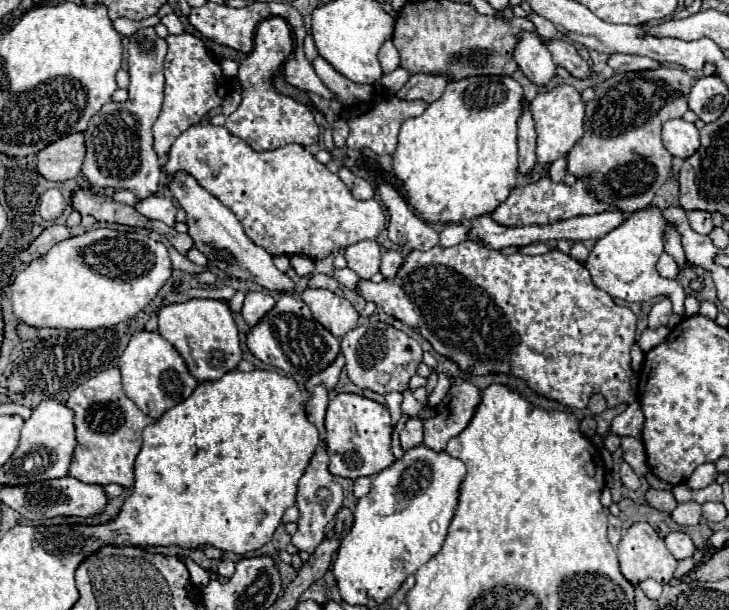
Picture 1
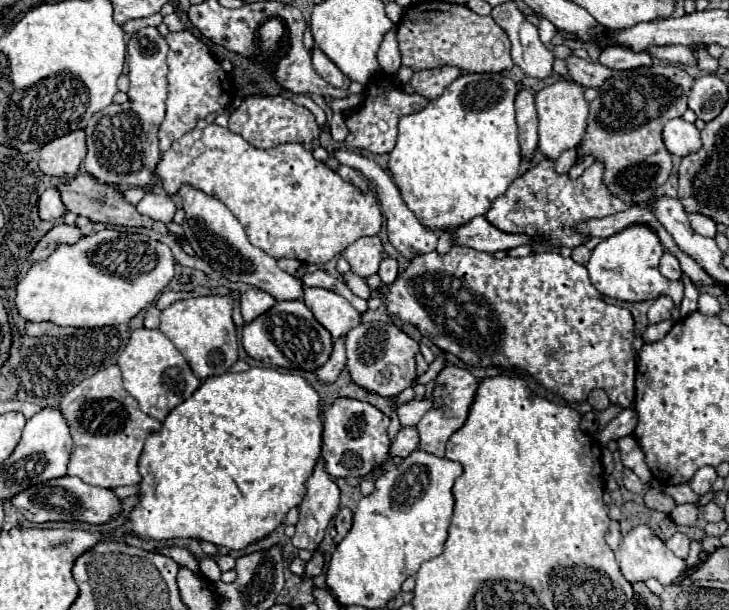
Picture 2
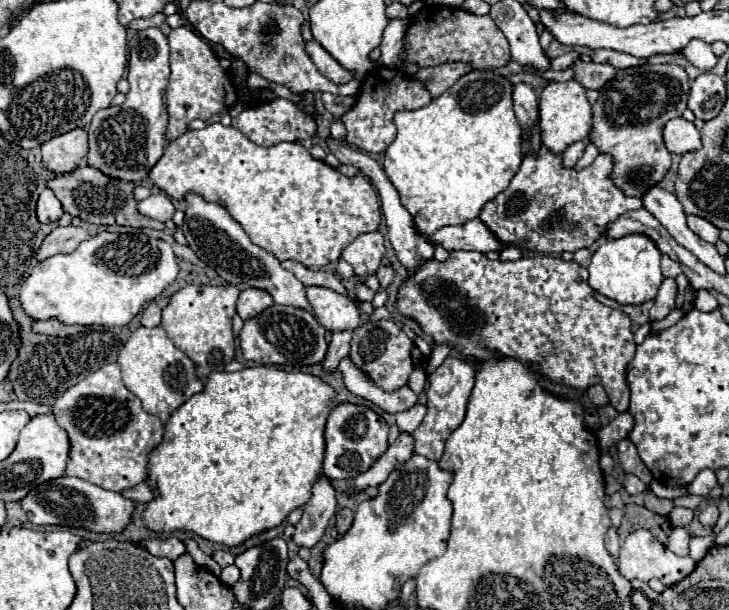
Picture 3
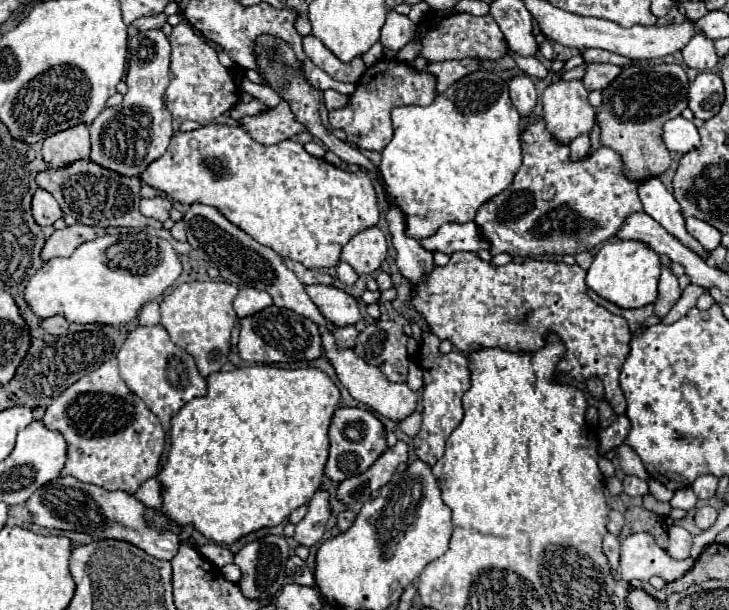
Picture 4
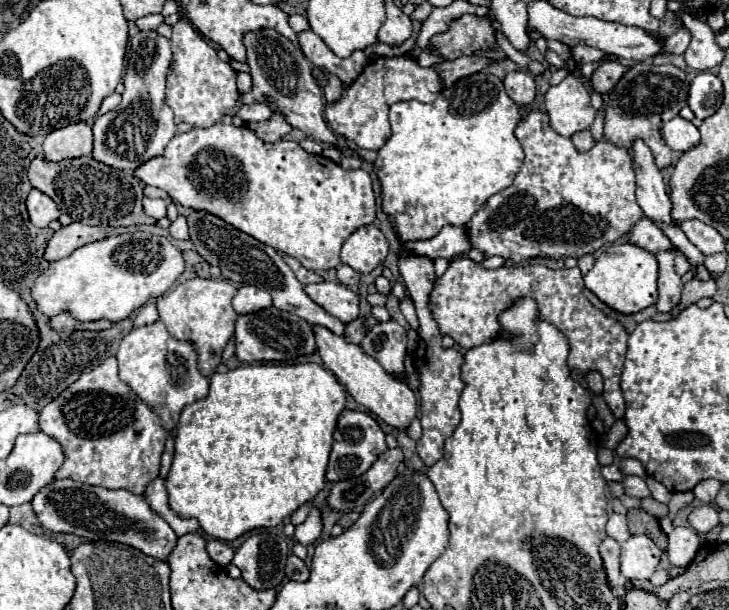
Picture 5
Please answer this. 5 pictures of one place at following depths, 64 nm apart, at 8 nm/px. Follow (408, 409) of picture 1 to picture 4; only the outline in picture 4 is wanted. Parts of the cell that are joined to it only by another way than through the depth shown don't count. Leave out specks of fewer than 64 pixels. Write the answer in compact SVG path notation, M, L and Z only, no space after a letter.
M416 410L416 412L412 412L410 416L406 416L404 420L400 420L400 422L398 422L400 430L404 430L404 432L406 432L410 438L418 434L418 430L420 430L420 424L422 424L422 414L420 414L418 410Z

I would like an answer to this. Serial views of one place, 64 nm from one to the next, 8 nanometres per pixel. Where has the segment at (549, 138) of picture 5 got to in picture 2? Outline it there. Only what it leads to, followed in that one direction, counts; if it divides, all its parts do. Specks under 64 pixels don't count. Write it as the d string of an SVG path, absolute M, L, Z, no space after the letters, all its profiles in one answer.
M544 160L542 164L530 168L526 174L518 176L508 192L492 202L492 208L486 212L486 218L504 232L526 232L526 234L538 234L544 236L548 246L568 246L576 248L588 240L584 234L578 234L574 226L588 218L602 218L610 216L614 212L626 210L632 204L622 202L620 198L612 196L604 182L602 182L604 166L600 162L594 162L590 168L584 170L584 174L576 180L570 180L566 174L554 172L554 162Z

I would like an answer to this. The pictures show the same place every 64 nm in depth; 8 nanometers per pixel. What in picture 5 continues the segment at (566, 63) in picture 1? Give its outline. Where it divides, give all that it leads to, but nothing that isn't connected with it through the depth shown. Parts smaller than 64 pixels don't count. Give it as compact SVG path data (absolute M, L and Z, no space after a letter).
M604 62L600 64L592 76L590 76L590 88L592 92L600 92L600 94L606 94L614 88L614 84L624 76L628 68L620 62Z

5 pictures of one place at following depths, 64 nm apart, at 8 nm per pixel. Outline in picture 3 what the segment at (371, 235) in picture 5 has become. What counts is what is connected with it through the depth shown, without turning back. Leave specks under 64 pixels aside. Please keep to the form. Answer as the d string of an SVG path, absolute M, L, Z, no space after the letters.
M380 232L360 234L342 252L342 258L354 268L356 276L370 276L378 270L384 256L384 236Z

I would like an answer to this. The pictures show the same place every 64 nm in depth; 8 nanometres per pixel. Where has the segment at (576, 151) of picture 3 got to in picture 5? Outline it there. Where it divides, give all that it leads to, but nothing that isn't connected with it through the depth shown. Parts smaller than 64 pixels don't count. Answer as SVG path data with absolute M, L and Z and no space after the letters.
M582 130L582 132L576 132L572 136L572 144L576 146L578 152L588 152L594 146L594 140L592 140L592 134L588 130Z

